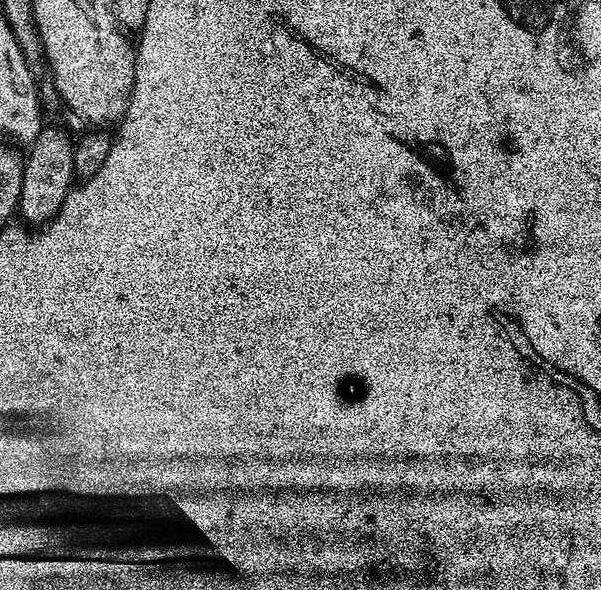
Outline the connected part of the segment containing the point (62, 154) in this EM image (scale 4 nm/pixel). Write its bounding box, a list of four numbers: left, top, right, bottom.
[17,124,76,228]

